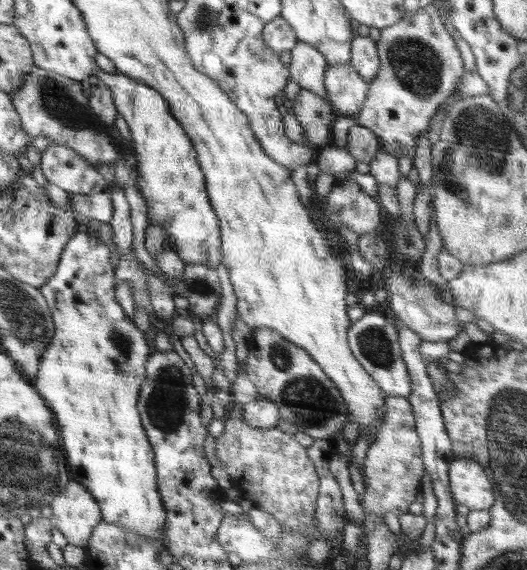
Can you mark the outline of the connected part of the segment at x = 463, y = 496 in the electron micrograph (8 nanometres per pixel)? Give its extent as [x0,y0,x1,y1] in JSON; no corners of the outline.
[448,459,494,511]

